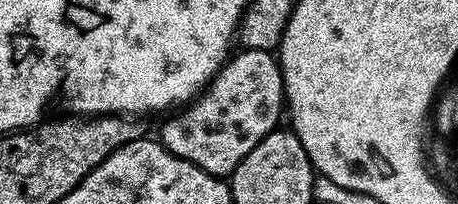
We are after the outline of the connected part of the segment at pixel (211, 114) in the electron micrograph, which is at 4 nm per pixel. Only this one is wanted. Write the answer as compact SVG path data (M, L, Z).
M242 48L235 51L230 59L222 65L222 69L210 79L207 87L185 110L171 115L162 128L160 142L176 158L184 158L192 162L192 166L200 166L208 174L219 178L229 178L248 158L248 154L259 142L279 127L278 119L284 116L284 93L282 91L282 67L278 65L274 52Z

